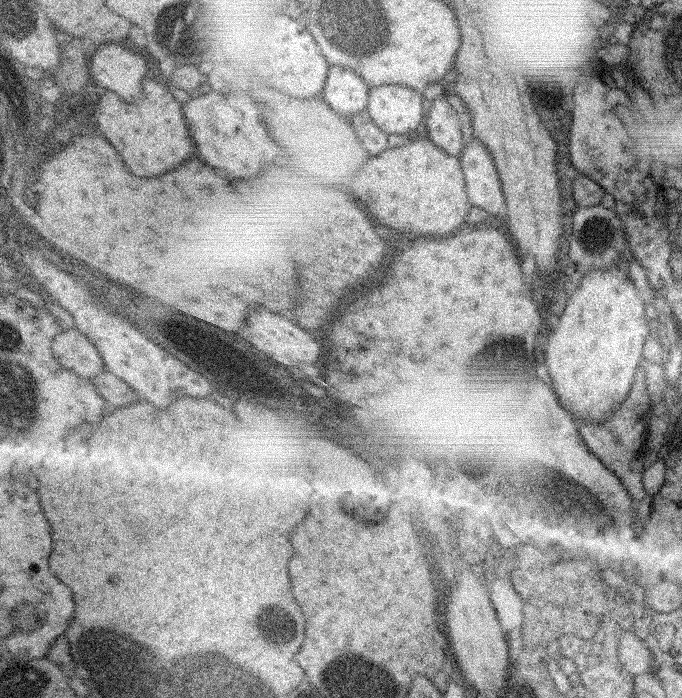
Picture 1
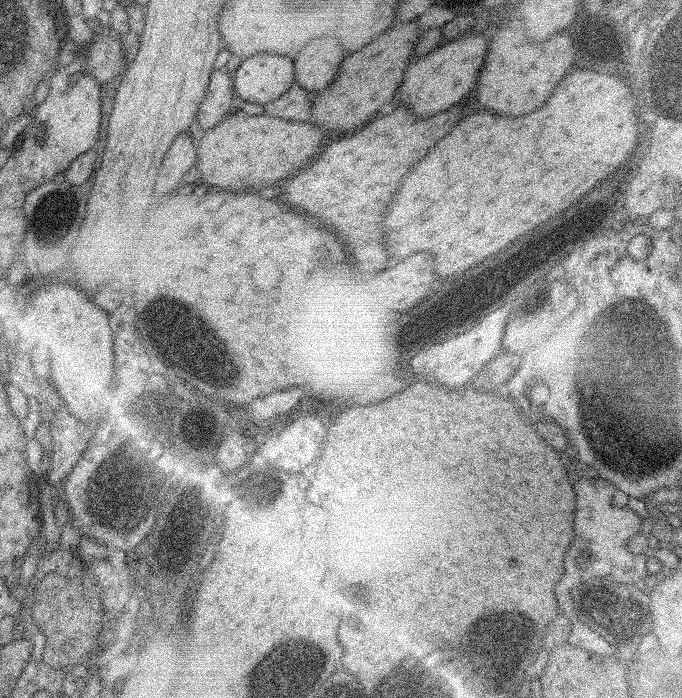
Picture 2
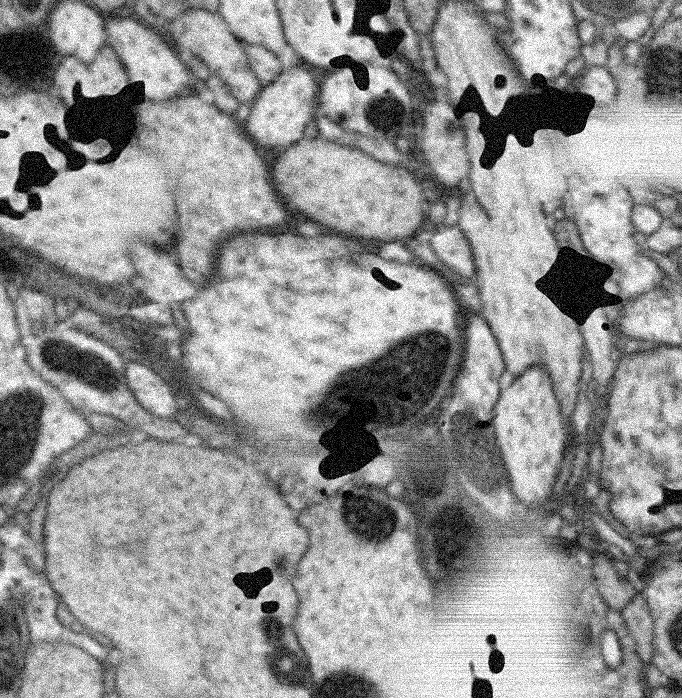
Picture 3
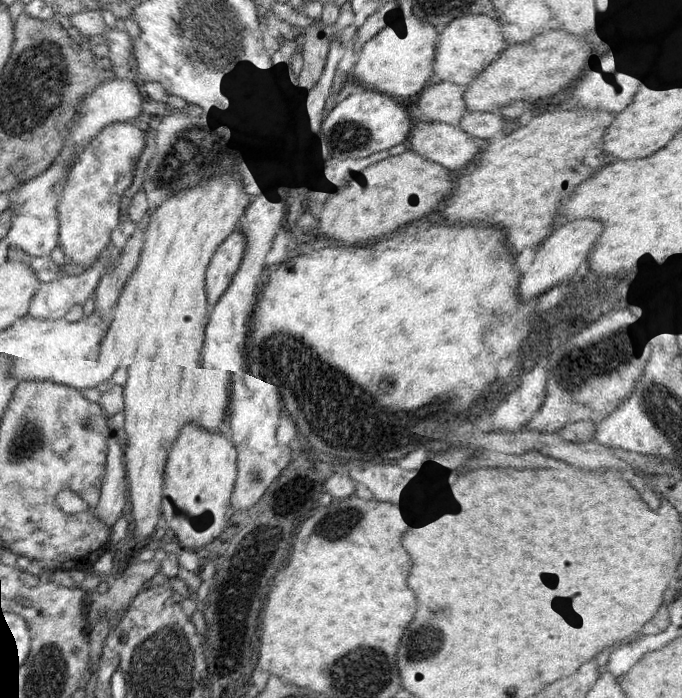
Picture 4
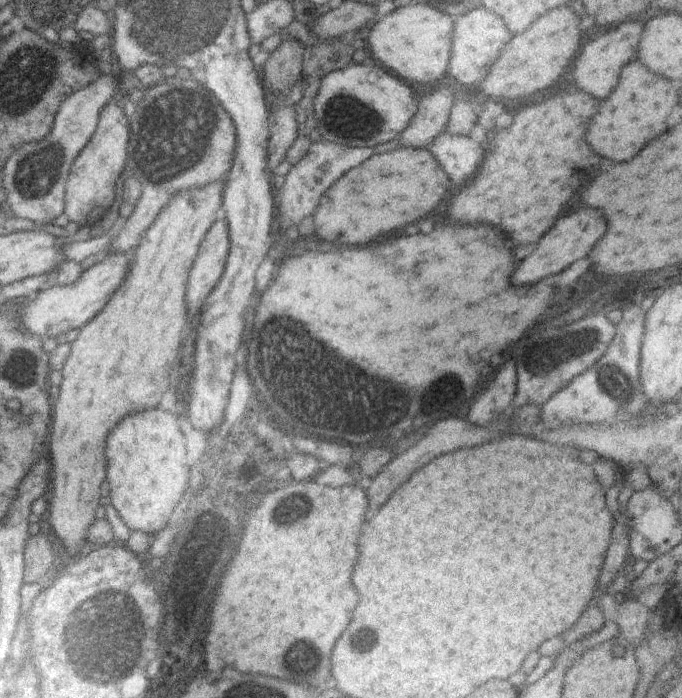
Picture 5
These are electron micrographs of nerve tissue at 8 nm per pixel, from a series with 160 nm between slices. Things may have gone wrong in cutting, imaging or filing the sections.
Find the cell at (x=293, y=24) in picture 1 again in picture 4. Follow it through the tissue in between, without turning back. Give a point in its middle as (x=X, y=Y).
(x=466, y=45)

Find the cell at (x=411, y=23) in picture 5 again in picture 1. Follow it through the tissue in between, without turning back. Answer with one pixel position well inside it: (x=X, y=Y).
(x=391, y=36)

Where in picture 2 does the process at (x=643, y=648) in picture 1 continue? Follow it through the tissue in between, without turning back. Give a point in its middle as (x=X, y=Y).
(x=11, y=659)

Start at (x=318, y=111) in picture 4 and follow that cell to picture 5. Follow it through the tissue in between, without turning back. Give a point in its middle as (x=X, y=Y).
(x=283, y=134)

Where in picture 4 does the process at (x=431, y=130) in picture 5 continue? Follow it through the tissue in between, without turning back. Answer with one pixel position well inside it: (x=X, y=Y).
(x=441, y=103)

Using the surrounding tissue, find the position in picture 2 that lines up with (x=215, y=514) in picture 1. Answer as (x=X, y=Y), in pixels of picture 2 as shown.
(x=389, y=490)

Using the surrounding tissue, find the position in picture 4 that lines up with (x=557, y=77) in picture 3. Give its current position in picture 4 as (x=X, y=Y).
(x=168, y=90)

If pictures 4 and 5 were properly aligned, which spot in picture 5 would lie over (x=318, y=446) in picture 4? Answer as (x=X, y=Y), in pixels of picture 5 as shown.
(x=274, y=423)

